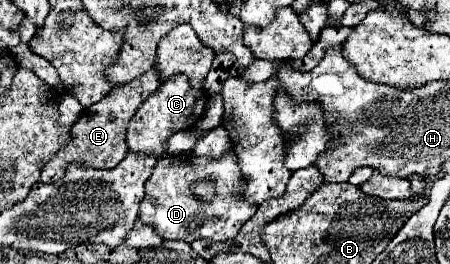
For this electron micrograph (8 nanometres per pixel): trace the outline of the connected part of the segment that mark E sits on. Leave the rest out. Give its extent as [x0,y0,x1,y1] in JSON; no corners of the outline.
[41,70,159,184]

